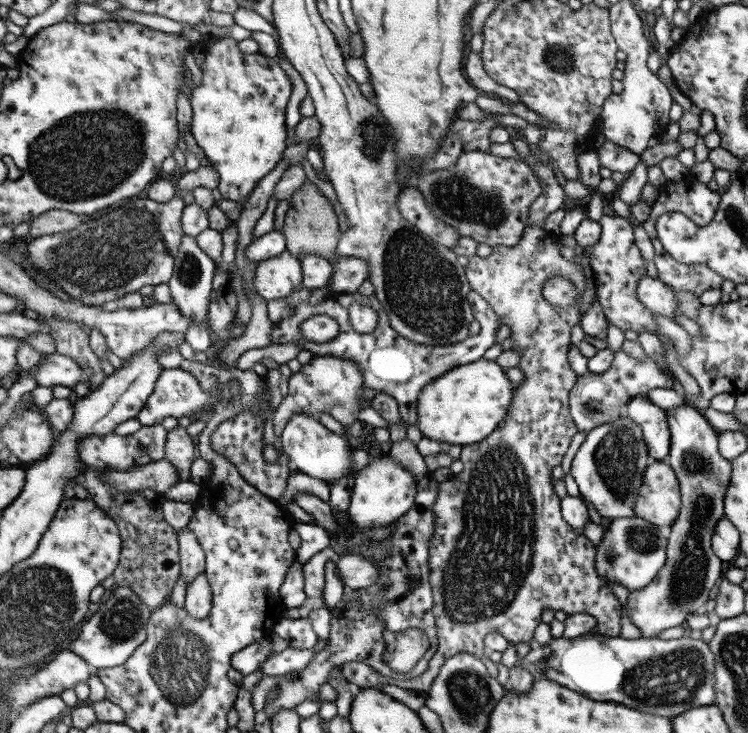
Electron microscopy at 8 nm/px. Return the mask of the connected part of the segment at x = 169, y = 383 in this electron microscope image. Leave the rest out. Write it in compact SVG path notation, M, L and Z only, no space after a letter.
M182 368L166 369L162 378L158 382L155 393L150 397L149 404L139 414L139 419L146 426L162 424L168 416L174 416L176 419L190 414L200 414L200 412L210 412L214 410L215 396L202 387L196 375L182 370Z

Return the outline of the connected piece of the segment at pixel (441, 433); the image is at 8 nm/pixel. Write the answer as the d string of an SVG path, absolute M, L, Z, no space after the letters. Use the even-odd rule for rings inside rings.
M482 359L452 370L450 373L444 374L444 377L438 378L436 382L430 382L430 386L426 386L426 390L422 391L419 402L418 427L424 436L432 440L464 445L473 445L490 437L492 433L501 428L509 415L515 391L518 390L514 386L514 382L508 378L507 370L508 368L498 364L497 359Z

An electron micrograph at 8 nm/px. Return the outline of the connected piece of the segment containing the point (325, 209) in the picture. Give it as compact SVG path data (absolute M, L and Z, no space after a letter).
M311 181L304 184L292 197L290 209L286 213L284 234L287 237L290 253L298 258L316 254L331 260L336 255L343 236L340 230L340 218L334 210L334 204Z

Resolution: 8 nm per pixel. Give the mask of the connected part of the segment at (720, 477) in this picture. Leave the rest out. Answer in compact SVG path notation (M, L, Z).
M685 403L678 408L669 408L666 412L671 434L670 450L666 462L677 474L681 507L676 522L671 526L670 537L667 538L666 564L648 586L630 591L626 608L624 608L632 622L641 630L644 638L658 637L663 630L684 625L686 617L690 613L703 611L709 600L708 592L720 578L721 572L726 570L724 562L713 551L711 538L716 525L725 517L725 492L730 484L732 463L719 453L719 431L704 418L700 409Z

